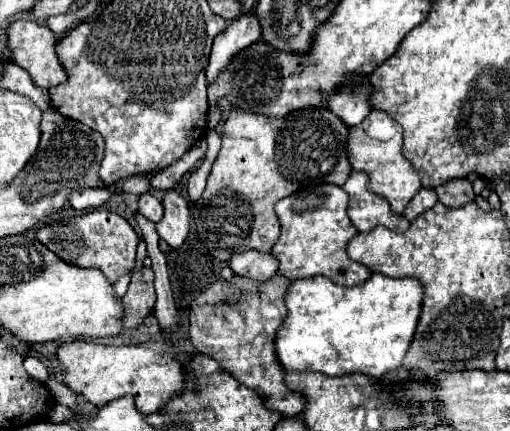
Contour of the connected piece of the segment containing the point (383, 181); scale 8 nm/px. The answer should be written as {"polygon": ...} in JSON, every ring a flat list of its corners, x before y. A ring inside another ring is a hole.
{"polygon":[[371,111,363,123,349,127,347,137,347,155,353,171,363,171,369,175,369,191,387,199,393,213,401,215,413,195,421,189,419,175,415,167,401,155,403,147,403,129,383,111]]}

